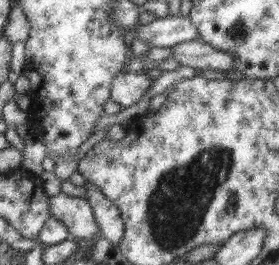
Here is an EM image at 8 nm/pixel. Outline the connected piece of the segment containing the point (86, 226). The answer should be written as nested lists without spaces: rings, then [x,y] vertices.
[[[60,192],[50,196],[49,202],[50,216],[58,218],[68,228],[72,238],[101,237],[93,209],[84,197],[68,196]]]

